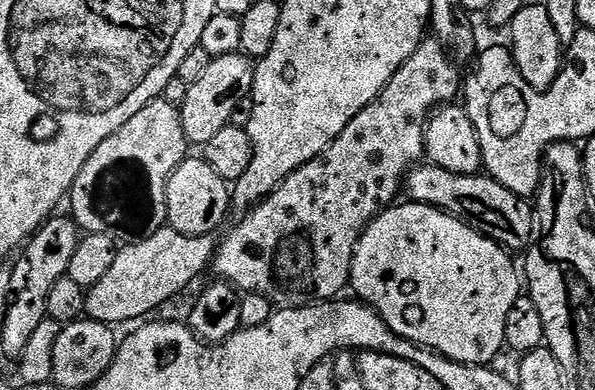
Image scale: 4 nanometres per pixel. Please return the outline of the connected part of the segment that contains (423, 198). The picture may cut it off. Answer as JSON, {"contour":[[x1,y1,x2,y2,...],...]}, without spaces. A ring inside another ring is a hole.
{"contour":[[425,162,414,167,403,181,408,199,415,204,429,204,434,210,441,208,454,216,466,229,478,232,494,244,513,254,526,251,535,236,535,212,528,199,516,196,511,190,499,186,488,175,464,176,451,174,439,166],[518,252,518,253,517,253]]}

